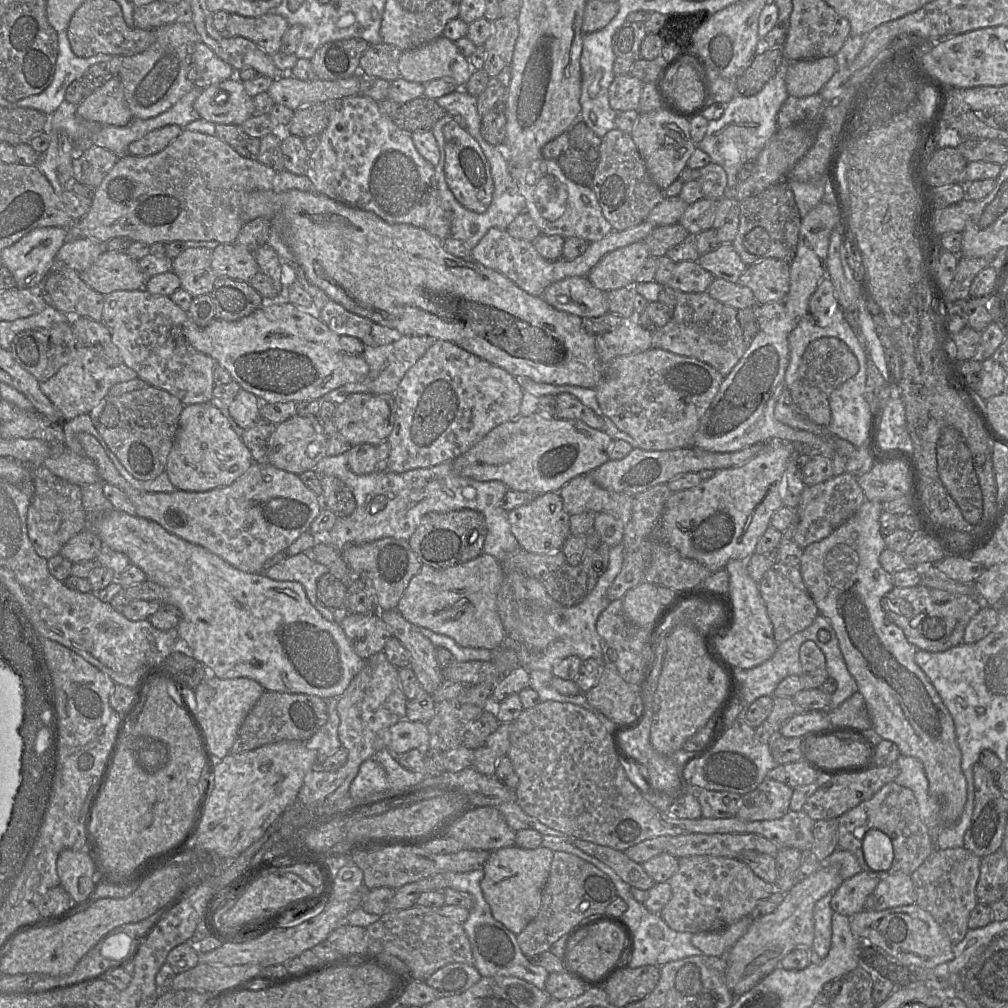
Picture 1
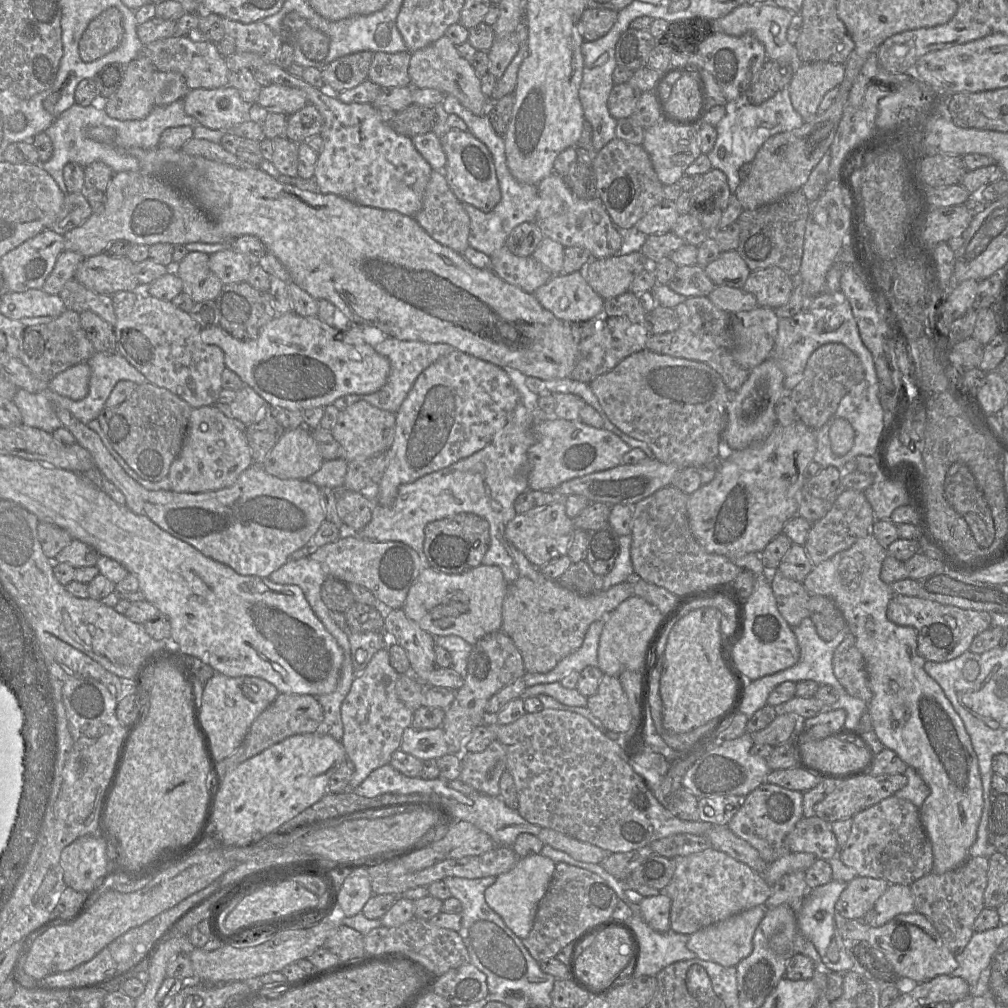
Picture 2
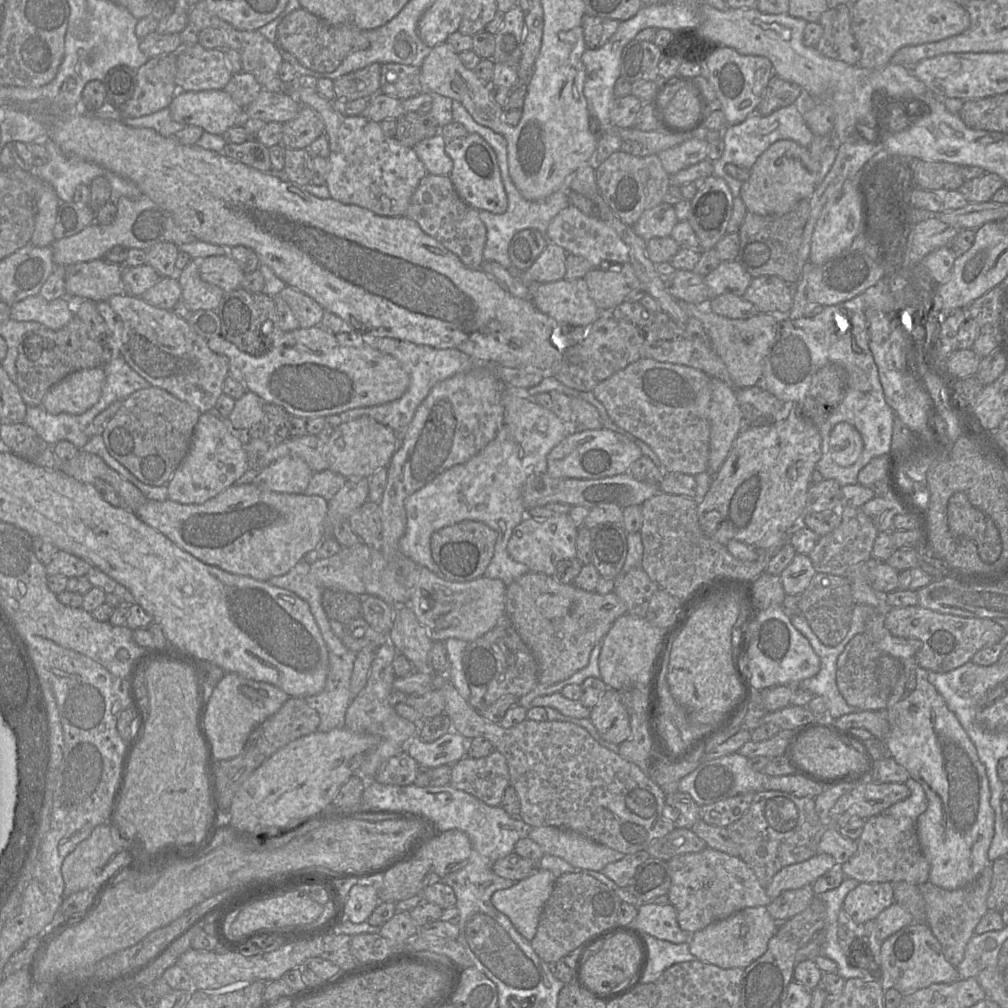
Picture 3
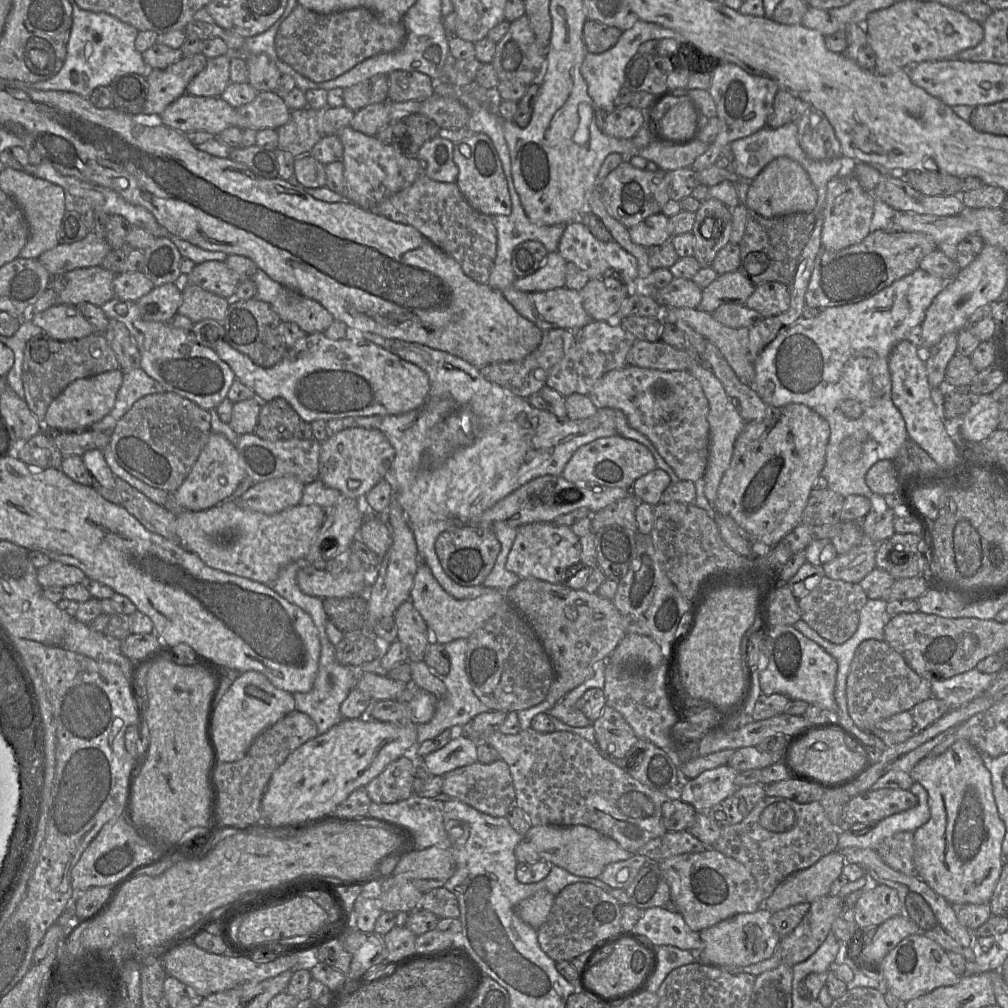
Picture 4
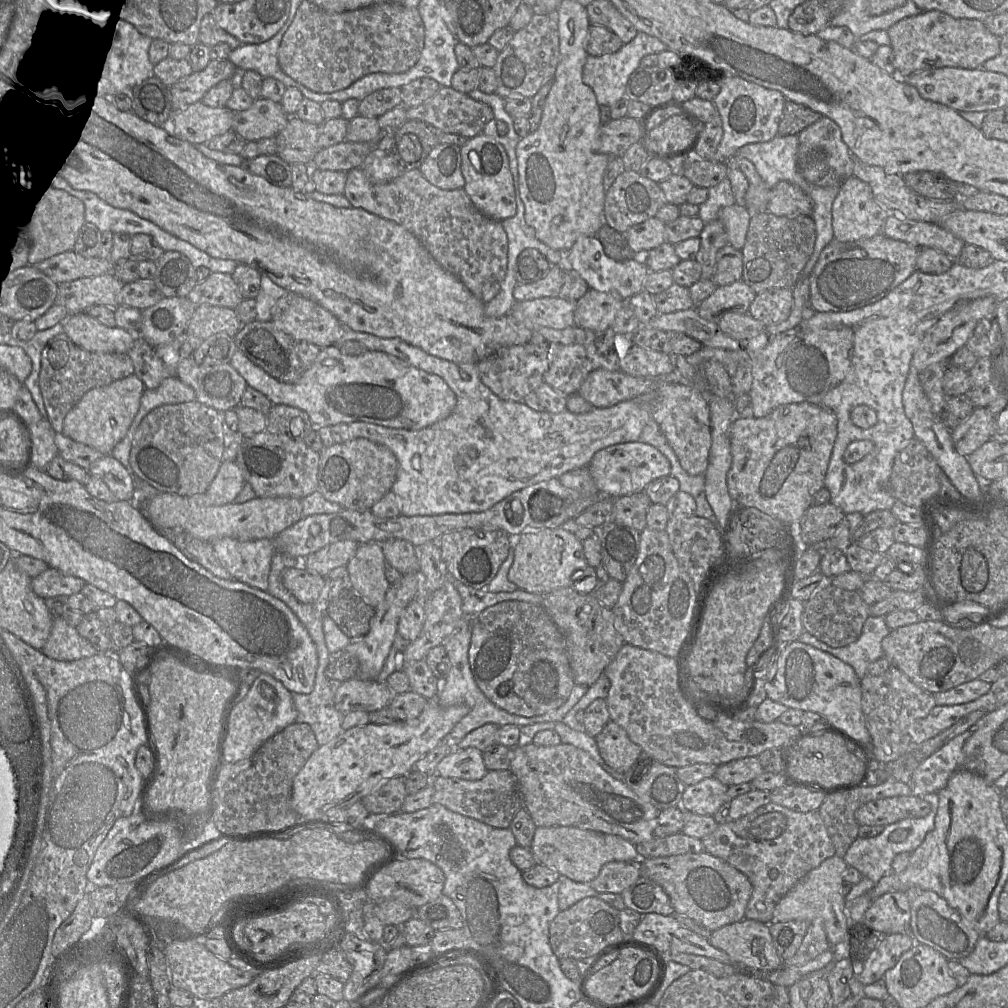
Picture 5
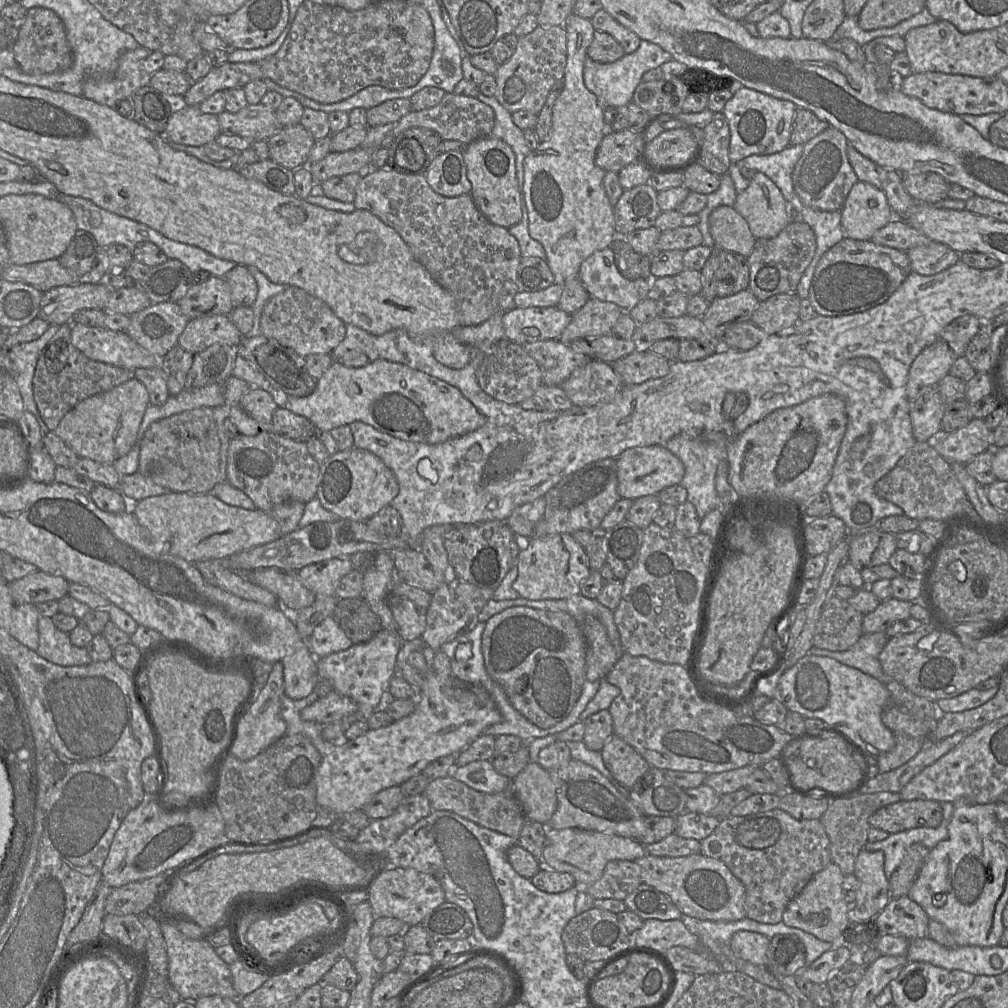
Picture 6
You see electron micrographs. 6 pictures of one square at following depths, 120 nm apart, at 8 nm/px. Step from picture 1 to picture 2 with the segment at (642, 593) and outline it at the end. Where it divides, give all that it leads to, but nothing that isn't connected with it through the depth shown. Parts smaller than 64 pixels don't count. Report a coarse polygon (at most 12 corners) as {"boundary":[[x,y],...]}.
{"boundary":[[632,595],[607,617],[598,667],[641,680],[662,613]]}

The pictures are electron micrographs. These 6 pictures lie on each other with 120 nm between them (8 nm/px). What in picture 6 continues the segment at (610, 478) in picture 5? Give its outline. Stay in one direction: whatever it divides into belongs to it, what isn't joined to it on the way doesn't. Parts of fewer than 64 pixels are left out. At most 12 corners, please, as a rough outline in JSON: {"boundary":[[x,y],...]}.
{"boundary":[[663,445],[616,458],[618,494],[635,500],[680,484],[682,461]]}

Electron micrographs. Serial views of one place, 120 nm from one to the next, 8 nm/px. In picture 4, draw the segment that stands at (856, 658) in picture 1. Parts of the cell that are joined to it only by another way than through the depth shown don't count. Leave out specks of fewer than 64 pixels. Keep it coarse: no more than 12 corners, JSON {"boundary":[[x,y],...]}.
{"boundary":[[960,739],[909,774],[930,819],[918,877],[950,904],[989,903],[1005,824],[981,753]]}

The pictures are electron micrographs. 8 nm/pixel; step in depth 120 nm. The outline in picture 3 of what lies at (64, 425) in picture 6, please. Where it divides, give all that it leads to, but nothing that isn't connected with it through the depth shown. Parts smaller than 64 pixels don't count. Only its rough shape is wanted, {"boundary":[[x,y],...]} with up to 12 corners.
{"boundary":[[103,367],[72,372],[48,390],[51,414],[82,414],[98,402]]}

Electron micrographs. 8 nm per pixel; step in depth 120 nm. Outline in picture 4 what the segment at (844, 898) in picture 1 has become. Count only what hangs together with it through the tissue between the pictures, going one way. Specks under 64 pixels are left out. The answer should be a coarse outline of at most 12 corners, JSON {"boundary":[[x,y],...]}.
{"boundary":[[870,884],[854,907],[861,928],[901,914],[898,892]]}

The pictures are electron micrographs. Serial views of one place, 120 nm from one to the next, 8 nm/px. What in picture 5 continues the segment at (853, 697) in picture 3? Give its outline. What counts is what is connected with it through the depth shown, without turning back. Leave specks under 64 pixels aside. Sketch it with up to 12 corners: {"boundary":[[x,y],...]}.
{"boundary":[[885,656],[861,679],[876,759],[918,746],[909,726],[936,706]]}

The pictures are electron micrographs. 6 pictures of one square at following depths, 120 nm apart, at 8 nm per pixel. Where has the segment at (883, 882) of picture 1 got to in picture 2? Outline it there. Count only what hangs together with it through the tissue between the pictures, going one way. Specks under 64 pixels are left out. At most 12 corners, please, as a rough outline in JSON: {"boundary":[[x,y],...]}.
{"boundary":[[889,884],[875,906],[875,926],[915,911],[909,885]]}

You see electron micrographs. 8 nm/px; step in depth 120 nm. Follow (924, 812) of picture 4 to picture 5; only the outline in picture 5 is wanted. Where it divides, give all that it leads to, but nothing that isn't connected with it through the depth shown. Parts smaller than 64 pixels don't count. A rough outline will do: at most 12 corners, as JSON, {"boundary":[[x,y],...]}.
{"boundary":[[937,793],[923,818],[858,837],[845,853],[848,866],[875,884],[893,872],[892,861],[911,854],[934,829]]}

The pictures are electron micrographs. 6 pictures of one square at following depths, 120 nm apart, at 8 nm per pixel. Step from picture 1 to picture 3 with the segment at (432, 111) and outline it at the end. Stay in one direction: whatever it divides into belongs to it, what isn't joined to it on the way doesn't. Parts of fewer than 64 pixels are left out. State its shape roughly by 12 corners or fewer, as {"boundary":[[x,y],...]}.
{"boundary":[[405,112],[395,138],[413,148],[439,132],[430,112]]}

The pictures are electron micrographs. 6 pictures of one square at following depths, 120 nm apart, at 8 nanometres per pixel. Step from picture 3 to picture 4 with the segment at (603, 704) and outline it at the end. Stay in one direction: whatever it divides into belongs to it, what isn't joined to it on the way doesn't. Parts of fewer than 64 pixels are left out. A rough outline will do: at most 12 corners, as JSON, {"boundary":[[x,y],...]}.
{"boundary":[[607,705],[592,725],[600,749],[624,758],[638,741]]}

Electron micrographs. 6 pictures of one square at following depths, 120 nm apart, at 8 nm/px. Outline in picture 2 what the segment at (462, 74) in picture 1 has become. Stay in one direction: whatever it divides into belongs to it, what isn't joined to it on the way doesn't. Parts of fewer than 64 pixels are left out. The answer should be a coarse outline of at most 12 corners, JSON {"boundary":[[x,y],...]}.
{"boundary":[[447,36],[412,52],[413,88],[439,90],[473,114],[491,101]]}

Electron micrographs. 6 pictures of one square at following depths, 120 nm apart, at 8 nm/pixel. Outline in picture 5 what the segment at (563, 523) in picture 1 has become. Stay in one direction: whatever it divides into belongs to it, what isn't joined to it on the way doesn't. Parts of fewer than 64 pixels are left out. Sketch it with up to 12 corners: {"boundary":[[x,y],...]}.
{"boundary":[[567,526],[514,540],[507,578],[544,595],[569,587],[588,566]]}

